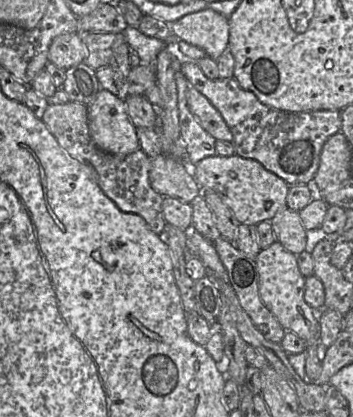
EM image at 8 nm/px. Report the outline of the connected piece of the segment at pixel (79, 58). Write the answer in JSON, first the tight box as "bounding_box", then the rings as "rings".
{"bounding_box":[48,32,87,69],"rings":[[[78,32],[56,36],[48,52],[49,61],[62,69],[68,69],[83,62],[86,56],[87,48],[82,40],[82,35]]]}

